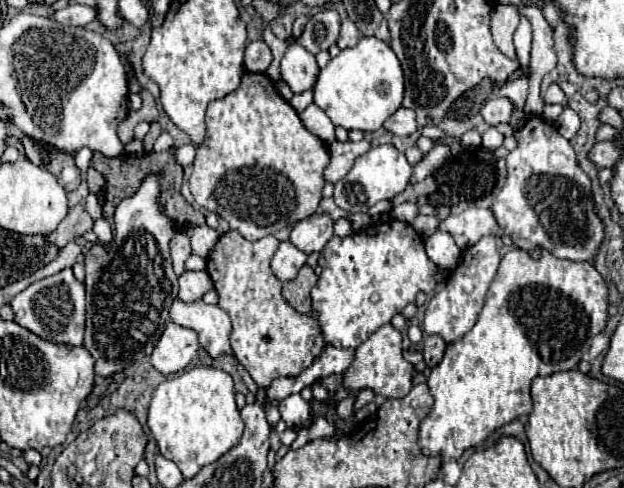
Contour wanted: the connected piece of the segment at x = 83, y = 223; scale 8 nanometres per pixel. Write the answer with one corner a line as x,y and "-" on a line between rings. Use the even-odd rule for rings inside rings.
76,205
74,209
68,211
68,215
56,227
56,231
46,235
46,239
56,247
64,247
70,239
76,239
76,237
80,237
82,233
86,233
90,229
92,229
92,219
84,211
84,205

